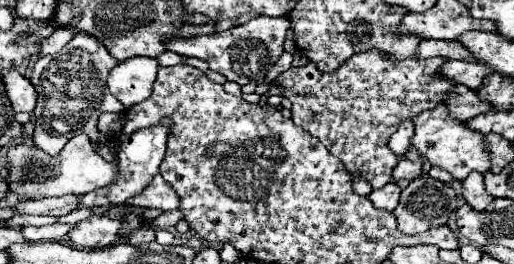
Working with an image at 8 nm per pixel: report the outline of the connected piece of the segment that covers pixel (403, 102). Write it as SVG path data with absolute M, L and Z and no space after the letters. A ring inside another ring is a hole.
M368 49L344 61L334 73L320 73L320 69L316 69L314 63L308 63L304 67L292 67L280 73L274 85L280 85L284 89L282 95L292 101L292 121L298 127L316 137L332 155L340 157L346 171L352 177L366 179L372 185L372 189L380 189L386 183L390 183L390 173L400 161L396 155L390 155L388 149L390 135L406 117L416 117L418 113L436 107L446 99L446 93L456 87L450 85L450 81L438 81L438 77L434 77L434 69L438 69L438 65L442 63L444 61L438 61L436 57L424 61L420 59L390 61L382 57L382 53L376 53L376 49Z

